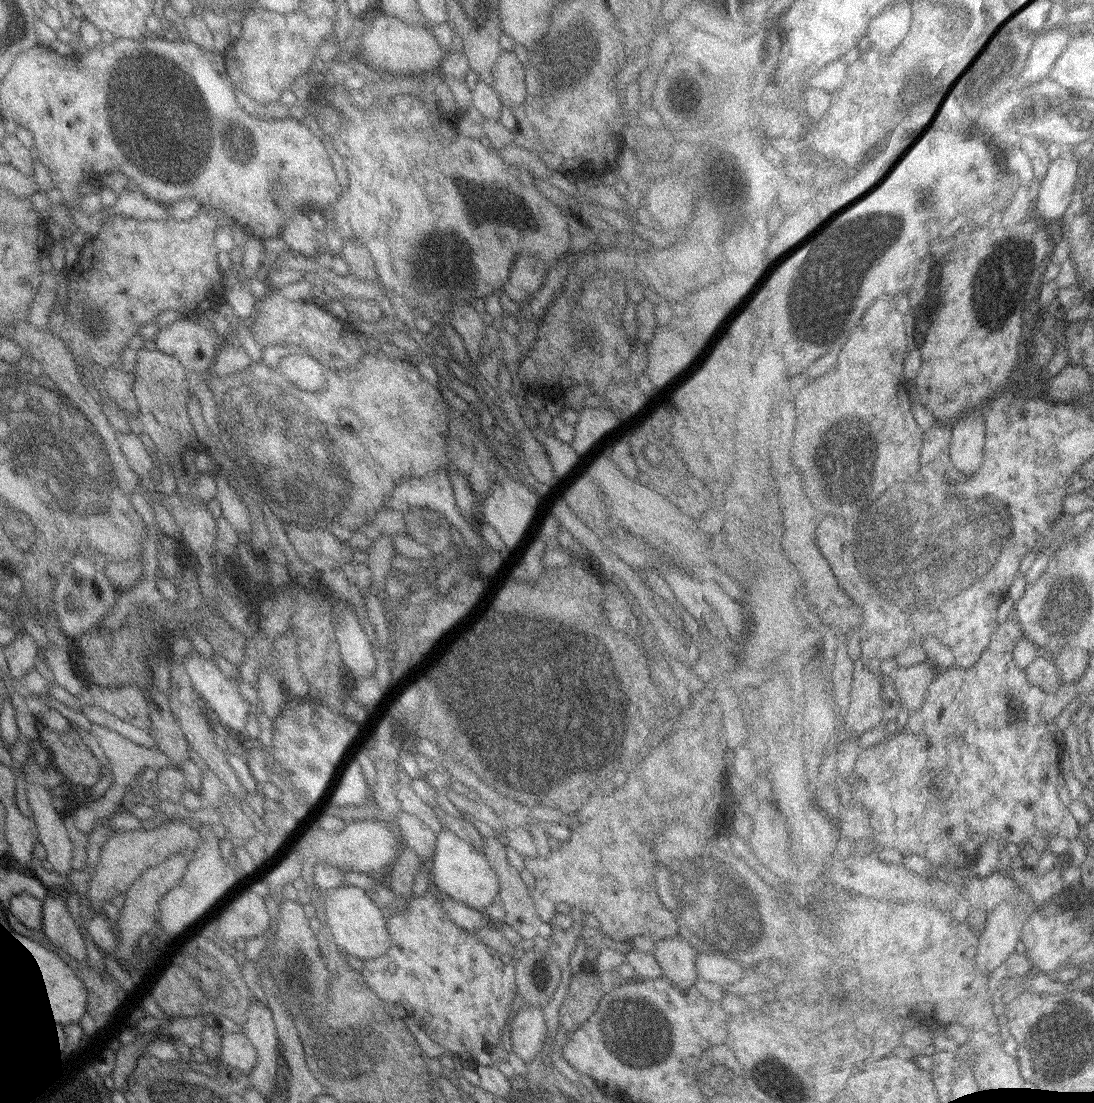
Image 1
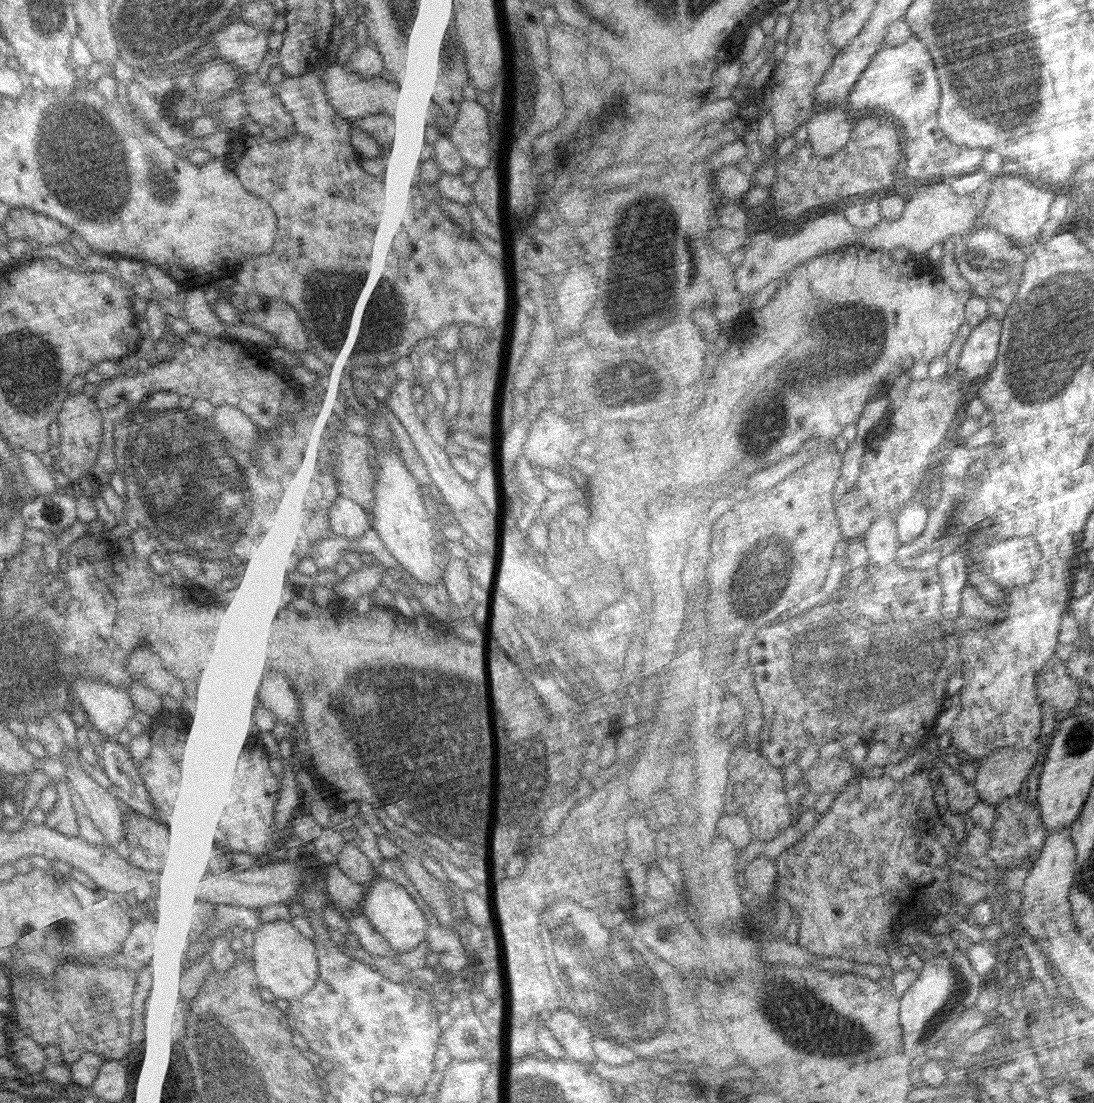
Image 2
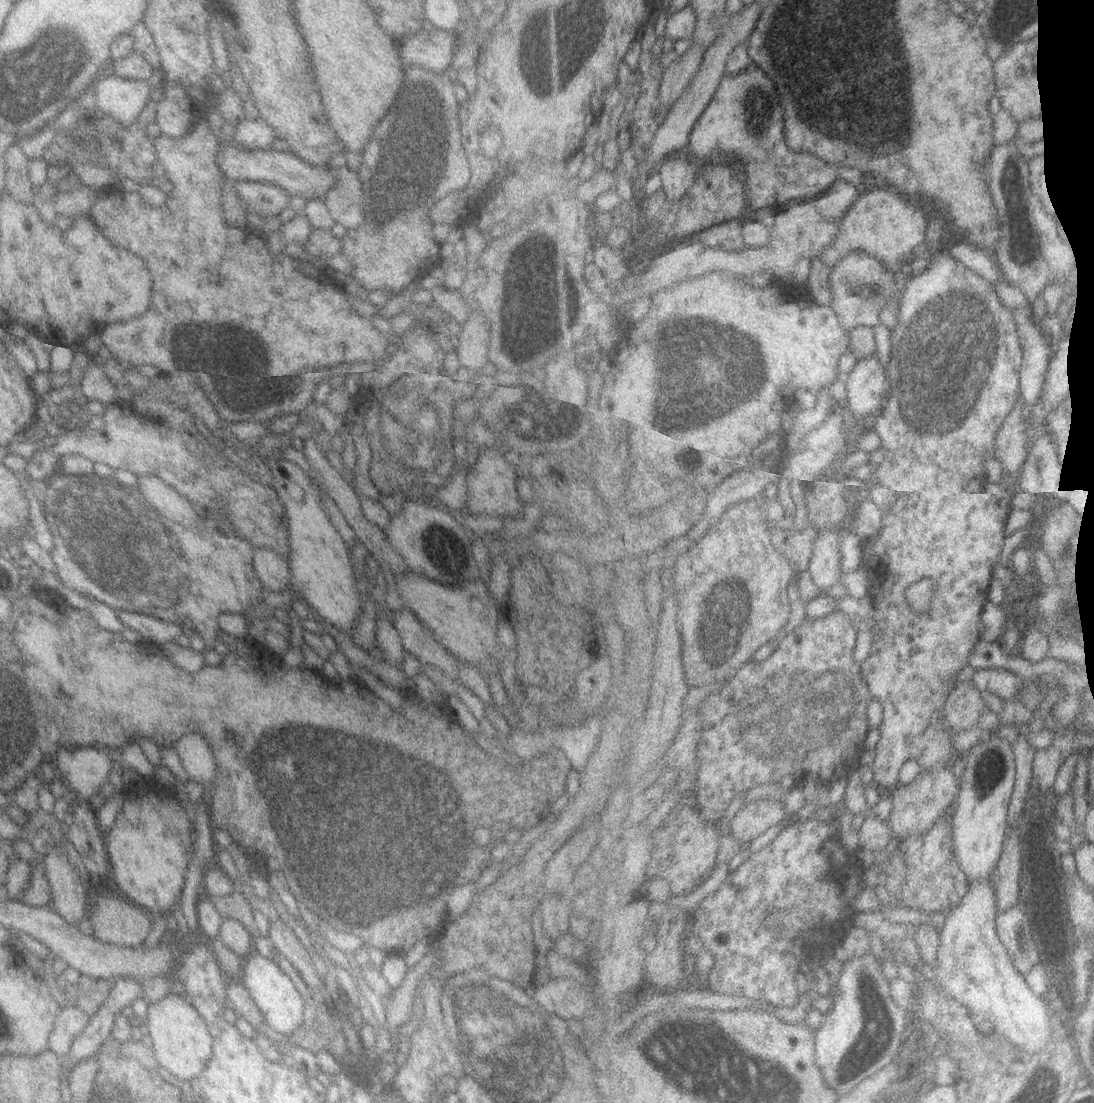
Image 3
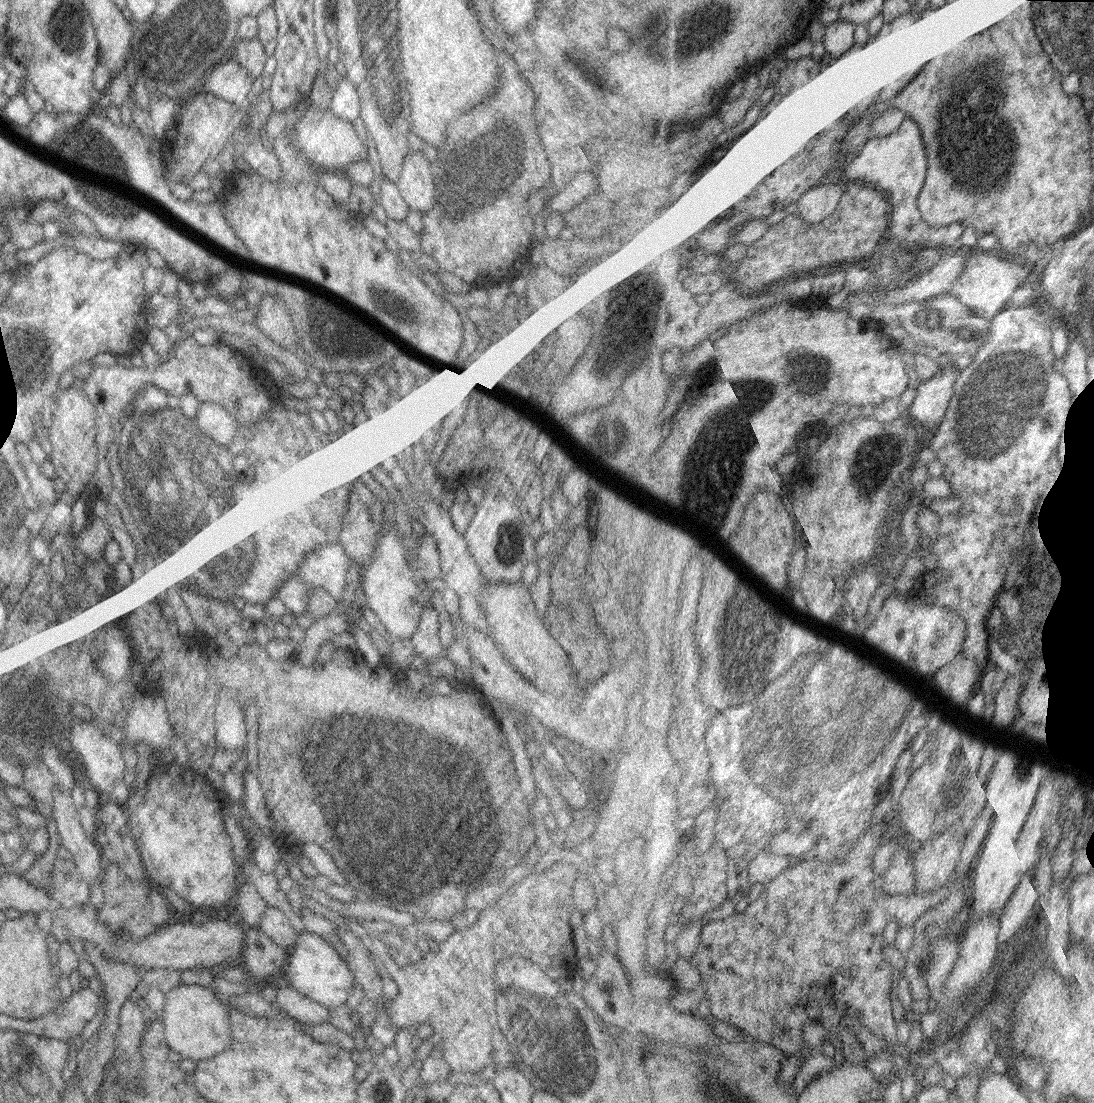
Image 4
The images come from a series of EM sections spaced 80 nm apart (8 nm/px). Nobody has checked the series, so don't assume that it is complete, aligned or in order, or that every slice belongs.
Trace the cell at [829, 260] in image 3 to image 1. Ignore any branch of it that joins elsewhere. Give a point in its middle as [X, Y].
[1086, 69]

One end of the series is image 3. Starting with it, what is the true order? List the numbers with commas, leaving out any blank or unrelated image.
3, 2, 4, 1

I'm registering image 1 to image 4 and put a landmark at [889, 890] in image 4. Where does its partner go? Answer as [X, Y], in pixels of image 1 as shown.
[1031, 682]

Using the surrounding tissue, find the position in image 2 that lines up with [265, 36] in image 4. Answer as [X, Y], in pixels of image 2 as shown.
[272, 0]

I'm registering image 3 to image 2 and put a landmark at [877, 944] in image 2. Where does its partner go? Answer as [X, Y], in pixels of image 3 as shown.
[788, 988]

